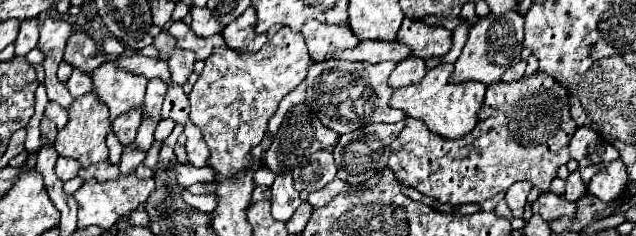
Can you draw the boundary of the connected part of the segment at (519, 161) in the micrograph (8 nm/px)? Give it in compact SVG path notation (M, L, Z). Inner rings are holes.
M535 71L531 77L523 77L513 83L495 81L487 87L483 107L479 109L477 127L459 139L445 139L431 133L423 121L405 119L405 129L399 133L397 143L391 143L391 155L387 167L395 171L395 177L401 185L413 187L423 195L431 195L441 203L463 205L463 203L483 203L495 193L507 191L517 181L529 181L541 193L549 191L549 183L557 175L557 169L567 163L569 157L569 139L577 131L575 121L569 113L569 93L567 89L553 81L547 73Z

